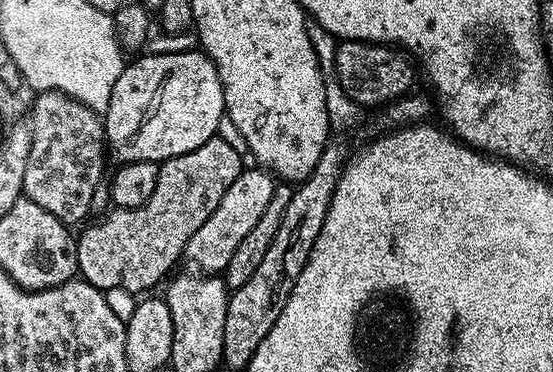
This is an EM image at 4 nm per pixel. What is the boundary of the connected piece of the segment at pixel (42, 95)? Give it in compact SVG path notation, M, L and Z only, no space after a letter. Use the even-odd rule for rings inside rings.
M48 89L37 94L38 97L34 101L34 106L30 109L30 116L28 122L31 129L31 155L28 157L28 167L23 179L23 194L28 199L32 199L32 203L40 203L40 207L44 207L44 211L48 211L52 215L56 215L56 219L60 219L68 227L74 227L77 221L85 222L91 216L92 206L94 203L94 196L96 191L103 184L104 173L102 177L102 149L104 153L104 146L106 145L106 130L104 128L104 121L97 113L93 113L89 107L84 103L80 103L76 99L72 99L67 93L61 93L55 89Z

